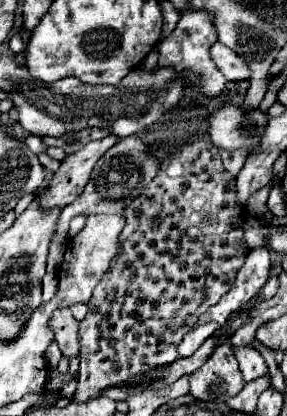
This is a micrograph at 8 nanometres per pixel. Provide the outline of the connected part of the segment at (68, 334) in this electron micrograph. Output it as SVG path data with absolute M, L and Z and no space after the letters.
M61 308L57 312L53 312L51 320L49 320L49 328L53 328L53 336L63 352L63 356L71 358L79 354L79 322L73 318L69 308Z

